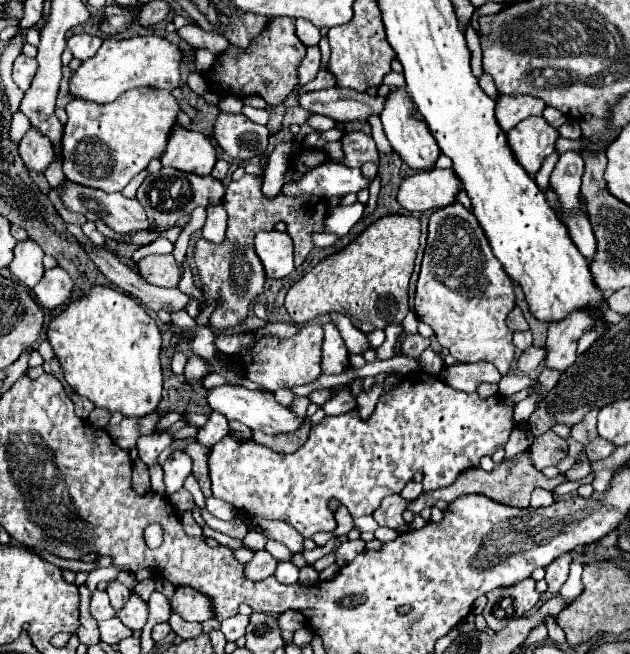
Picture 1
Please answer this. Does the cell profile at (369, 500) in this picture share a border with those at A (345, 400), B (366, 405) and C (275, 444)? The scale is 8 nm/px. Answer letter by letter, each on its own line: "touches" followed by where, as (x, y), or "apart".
A: touches (340, 415)
B: touches (371, 413)
C: touches (280, 452)

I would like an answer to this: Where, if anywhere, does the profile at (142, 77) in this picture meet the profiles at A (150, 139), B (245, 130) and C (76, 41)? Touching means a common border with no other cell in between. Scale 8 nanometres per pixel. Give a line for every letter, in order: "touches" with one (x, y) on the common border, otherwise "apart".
A: touches (122, 94)
B: apart
C: touches (96, 52)

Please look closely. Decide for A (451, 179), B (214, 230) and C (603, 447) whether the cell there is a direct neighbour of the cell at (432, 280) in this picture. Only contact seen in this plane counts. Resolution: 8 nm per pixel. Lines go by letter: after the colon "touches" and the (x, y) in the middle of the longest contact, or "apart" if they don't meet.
A: touches (446, 205)
B: apart
C: apart

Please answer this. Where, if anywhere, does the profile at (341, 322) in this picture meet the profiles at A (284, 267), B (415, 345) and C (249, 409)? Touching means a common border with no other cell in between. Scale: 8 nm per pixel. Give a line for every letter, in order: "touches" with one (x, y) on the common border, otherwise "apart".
A: apart
B: apart
C: apart

